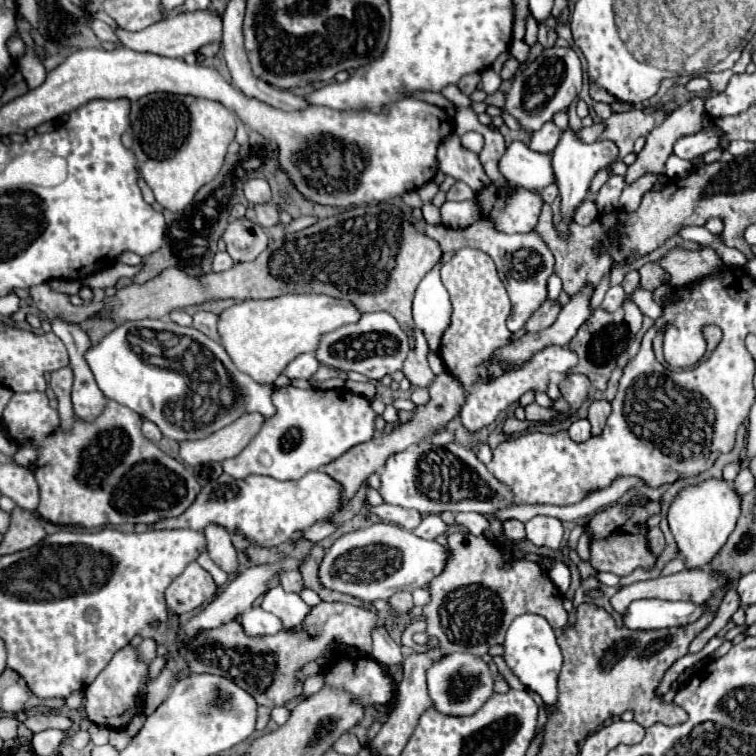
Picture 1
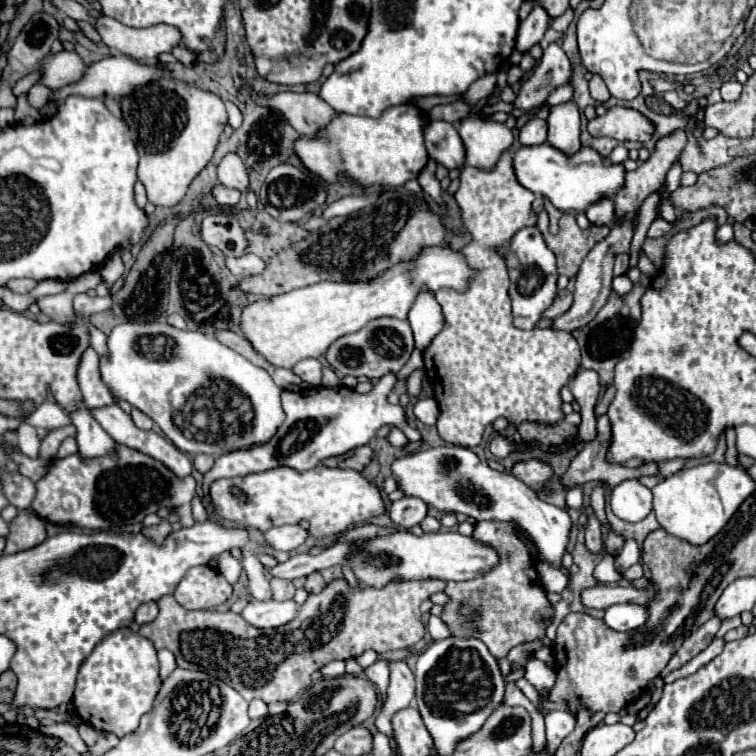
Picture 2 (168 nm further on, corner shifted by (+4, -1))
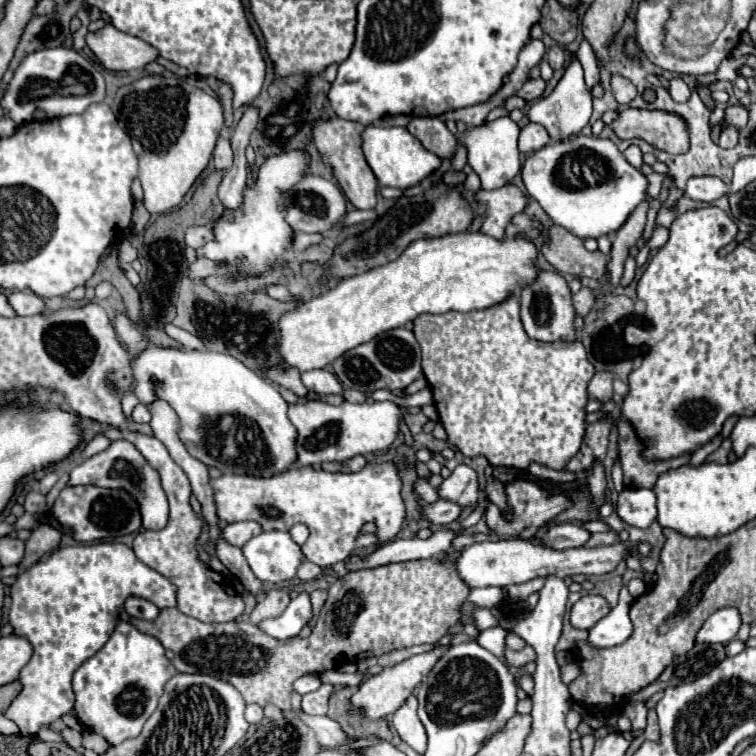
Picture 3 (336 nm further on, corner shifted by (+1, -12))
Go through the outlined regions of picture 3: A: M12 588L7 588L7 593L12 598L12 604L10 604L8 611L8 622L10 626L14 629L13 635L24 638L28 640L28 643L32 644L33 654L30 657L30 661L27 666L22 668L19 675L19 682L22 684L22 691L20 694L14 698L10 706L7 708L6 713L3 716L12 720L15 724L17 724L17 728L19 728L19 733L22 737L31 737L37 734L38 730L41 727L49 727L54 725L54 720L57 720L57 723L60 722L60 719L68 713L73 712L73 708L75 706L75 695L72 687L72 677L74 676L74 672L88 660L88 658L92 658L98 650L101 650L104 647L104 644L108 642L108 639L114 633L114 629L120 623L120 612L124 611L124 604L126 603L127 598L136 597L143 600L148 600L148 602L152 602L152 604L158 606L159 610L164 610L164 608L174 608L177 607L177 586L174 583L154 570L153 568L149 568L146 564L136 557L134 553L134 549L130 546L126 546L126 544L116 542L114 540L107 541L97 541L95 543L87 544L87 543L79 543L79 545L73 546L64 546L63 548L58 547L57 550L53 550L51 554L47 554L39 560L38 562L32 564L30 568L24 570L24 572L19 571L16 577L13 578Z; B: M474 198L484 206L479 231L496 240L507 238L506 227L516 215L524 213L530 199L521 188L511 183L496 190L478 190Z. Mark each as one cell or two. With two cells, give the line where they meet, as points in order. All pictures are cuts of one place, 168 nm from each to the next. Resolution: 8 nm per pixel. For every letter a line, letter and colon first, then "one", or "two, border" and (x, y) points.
A: one
B: one

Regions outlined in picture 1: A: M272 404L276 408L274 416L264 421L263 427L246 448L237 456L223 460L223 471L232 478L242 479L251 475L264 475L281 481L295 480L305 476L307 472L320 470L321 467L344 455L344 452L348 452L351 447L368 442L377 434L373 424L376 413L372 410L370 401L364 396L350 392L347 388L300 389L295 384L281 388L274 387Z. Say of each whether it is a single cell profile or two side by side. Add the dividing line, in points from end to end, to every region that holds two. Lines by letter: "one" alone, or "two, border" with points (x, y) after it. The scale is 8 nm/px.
A: one

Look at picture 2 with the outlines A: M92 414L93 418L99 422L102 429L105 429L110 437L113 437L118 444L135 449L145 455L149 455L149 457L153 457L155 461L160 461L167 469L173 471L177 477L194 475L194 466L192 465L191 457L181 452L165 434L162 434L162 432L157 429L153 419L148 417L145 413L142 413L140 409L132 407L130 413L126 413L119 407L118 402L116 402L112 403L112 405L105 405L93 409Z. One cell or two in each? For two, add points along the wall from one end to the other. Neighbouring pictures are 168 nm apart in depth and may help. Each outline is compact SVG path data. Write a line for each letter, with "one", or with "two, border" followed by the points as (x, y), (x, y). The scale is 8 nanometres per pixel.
A: two, border (130, 413), (131, 420), (138, 427), (156, 428)

